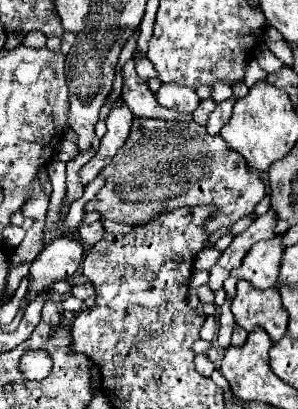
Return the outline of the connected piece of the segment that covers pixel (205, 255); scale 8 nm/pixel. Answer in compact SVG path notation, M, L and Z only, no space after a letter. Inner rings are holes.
M207 247L207 249L199 251L197 263L195 263L193 267L195 267L195 269L211 269L211 267L217 263L219 257L221 257L221 251L217 251L215 247ZM199 259L201 259L201 261L199 261Z

